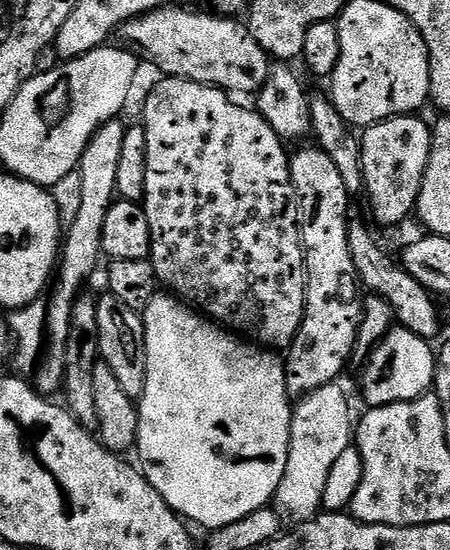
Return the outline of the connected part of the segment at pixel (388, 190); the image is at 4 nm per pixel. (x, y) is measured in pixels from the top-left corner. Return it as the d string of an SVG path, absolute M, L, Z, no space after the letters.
M416 114L393 116L390 120L381 120L379 124L371 125L368 132L362 136L360 157L364 167L364 187L366 197L372 203L372 212L380 224L400 224L409 215L415 213L418 194L422 190L422 178L426 174L426 166L432 149L432 129L429 121L419 120Z

